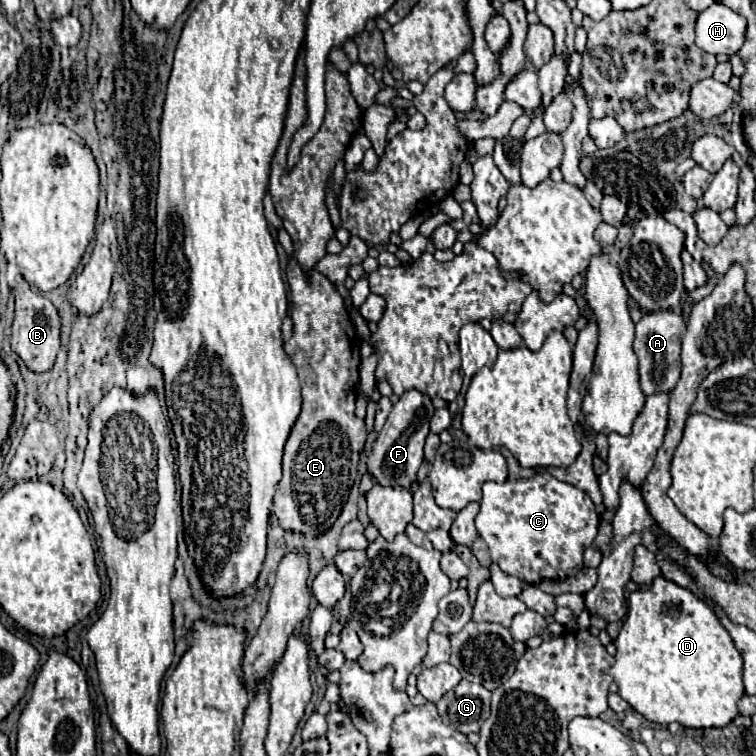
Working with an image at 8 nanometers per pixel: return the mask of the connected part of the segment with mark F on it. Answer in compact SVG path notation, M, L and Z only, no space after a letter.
M410 389L402 393L398 403L394 403L382 431L378 433L372 451L368 455L368 471L372 473L374 481L380 485L402 485L410 487L416 481L416 471L424 461L424 439L430 433L428 425L434 413L432 399L418 389Z

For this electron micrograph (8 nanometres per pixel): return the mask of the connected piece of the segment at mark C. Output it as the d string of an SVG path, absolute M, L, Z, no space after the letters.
M540 471L532 479L484 483L482 493L476 529L486 541L492 561L504 573L538 585L546 579L572 577L584 567L582 555L592 545L600 521L584 491Z

